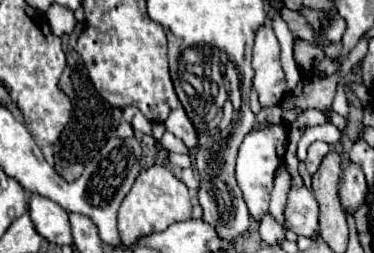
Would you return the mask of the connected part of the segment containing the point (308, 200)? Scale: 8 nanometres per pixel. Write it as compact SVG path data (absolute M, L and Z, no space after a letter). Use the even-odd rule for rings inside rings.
M293 186L287 196L287 206L285 206L285 228L293 230L297 236L315 236L317 234L317 216L319 216L319 206L317 200L313 198L311 190L305 186Z

